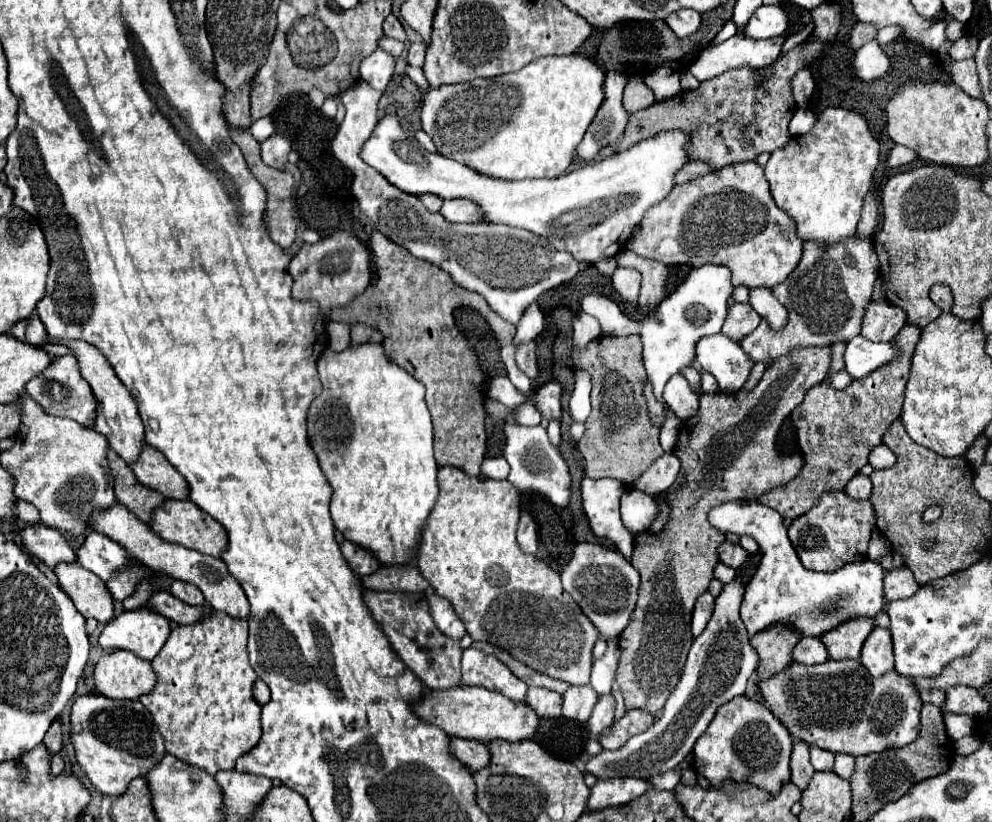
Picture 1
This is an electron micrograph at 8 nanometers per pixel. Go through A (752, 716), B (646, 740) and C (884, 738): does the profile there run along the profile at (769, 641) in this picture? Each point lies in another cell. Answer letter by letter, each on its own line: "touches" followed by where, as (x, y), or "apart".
A: apart
B: touches (758, 657)
C: touches (776, 674)

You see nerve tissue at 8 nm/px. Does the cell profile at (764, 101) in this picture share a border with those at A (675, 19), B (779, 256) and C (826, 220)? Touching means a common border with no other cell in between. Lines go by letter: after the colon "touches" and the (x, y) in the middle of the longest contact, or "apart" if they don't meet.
A: apart
B: touches (736, 163)
C: touches (782, 146)

